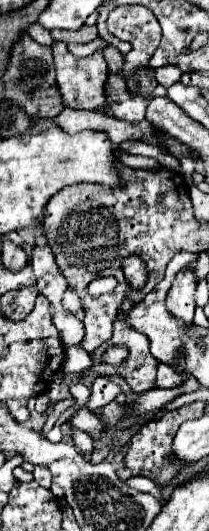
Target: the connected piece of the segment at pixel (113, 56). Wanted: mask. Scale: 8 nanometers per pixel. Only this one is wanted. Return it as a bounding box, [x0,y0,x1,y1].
[102,46,122,76]

